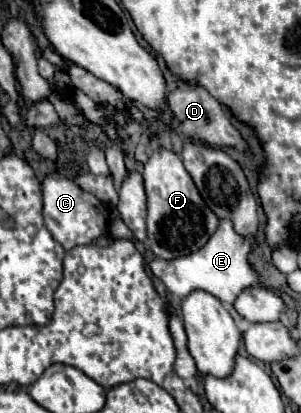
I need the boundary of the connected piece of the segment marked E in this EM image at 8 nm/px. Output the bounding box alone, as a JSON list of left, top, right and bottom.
[150,220,260,302]

